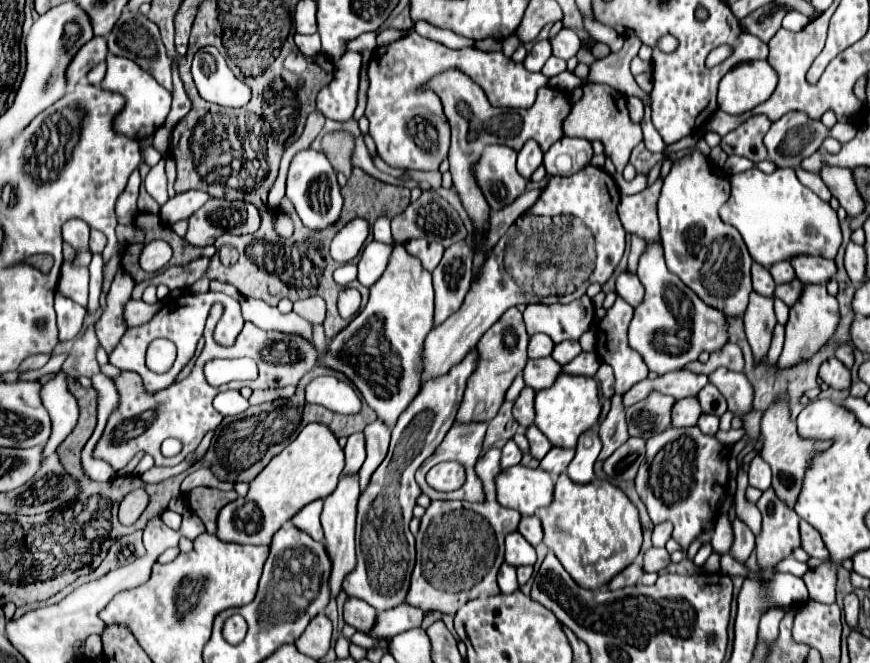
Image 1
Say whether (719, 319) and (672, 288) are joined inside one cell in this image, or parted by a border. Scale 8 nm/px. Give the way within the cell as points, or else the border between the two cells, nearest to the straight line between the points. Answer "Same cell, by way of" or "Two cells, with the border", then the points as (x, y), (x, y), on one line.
Same cell, by way of (696, 301)

